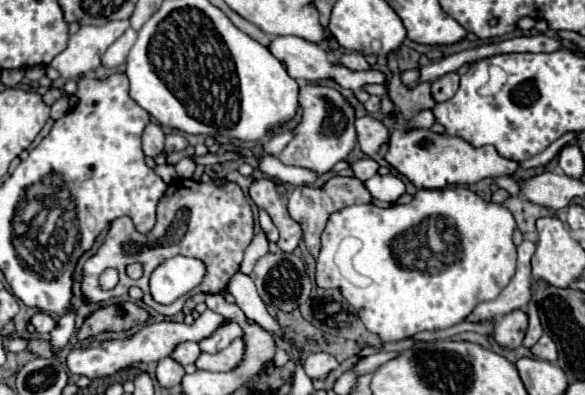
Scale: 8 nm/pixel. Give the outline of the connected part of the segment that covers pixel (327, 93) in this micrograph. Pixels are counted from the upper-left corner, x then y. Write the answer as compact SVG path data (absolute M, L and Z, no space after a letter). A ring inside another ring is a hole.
M307 84L299 92L299 106L303 108L303 122L295 128L295 138L279 154L279 160L287 166L309 168L317 174L329 172L337 162L345 160L357 144L355 112L347 100L333 88Z

